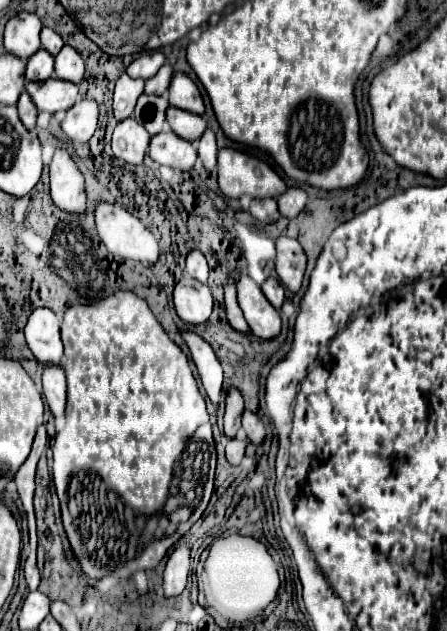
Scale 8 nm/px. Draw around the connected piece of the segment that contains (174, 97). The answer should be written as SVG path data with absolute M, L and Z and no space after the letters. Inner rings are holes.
M183 73L173 75L173 81L169 83L169 89L167 89L167 99L169 99L169 105L177 109L185 109L185 111L199 113L199 115L203 115L205 111L197 85Z

